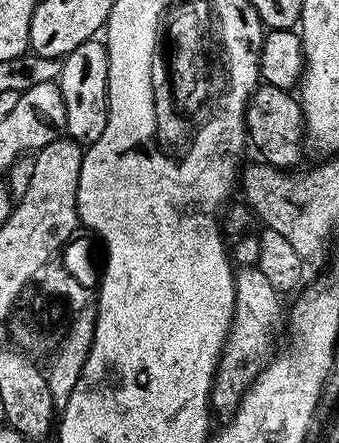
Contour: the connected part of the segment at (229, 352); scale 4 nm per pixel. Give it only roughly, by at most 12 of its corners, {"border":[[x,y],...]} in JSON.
{"border":[[257,265],[234,277],[234,320],[210,386],[233,415],[272,358],[280,292]]}

